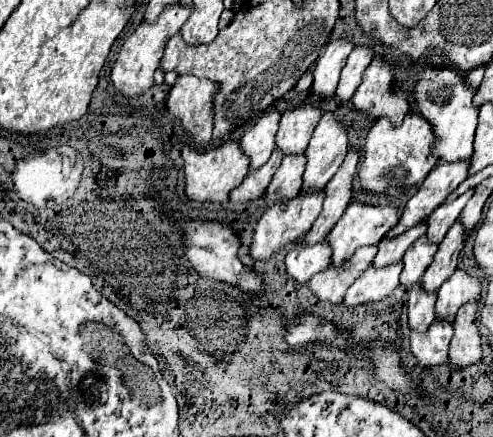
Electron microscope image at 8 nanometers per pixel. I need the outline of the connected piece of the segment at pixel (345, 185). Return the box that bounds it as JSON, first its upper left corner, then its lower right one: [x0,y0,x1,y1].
[305,149,359,243]

